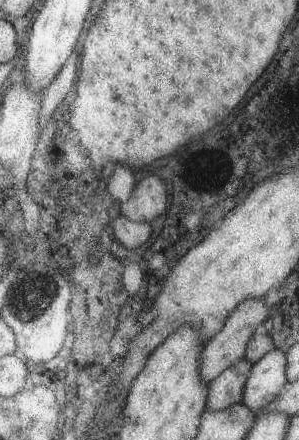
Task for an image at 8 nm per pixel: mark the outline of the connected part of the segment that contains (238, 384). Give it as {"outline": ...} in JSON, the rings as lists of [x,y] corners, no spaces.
{"outline":[[[242,358],[234,362],[232,366],[228,366],[224,372],[220,372],[208,384],[206,412],[220,412],[220,410],[228,410],[230,406],[240,404],[250,368],[252,364]]]}

